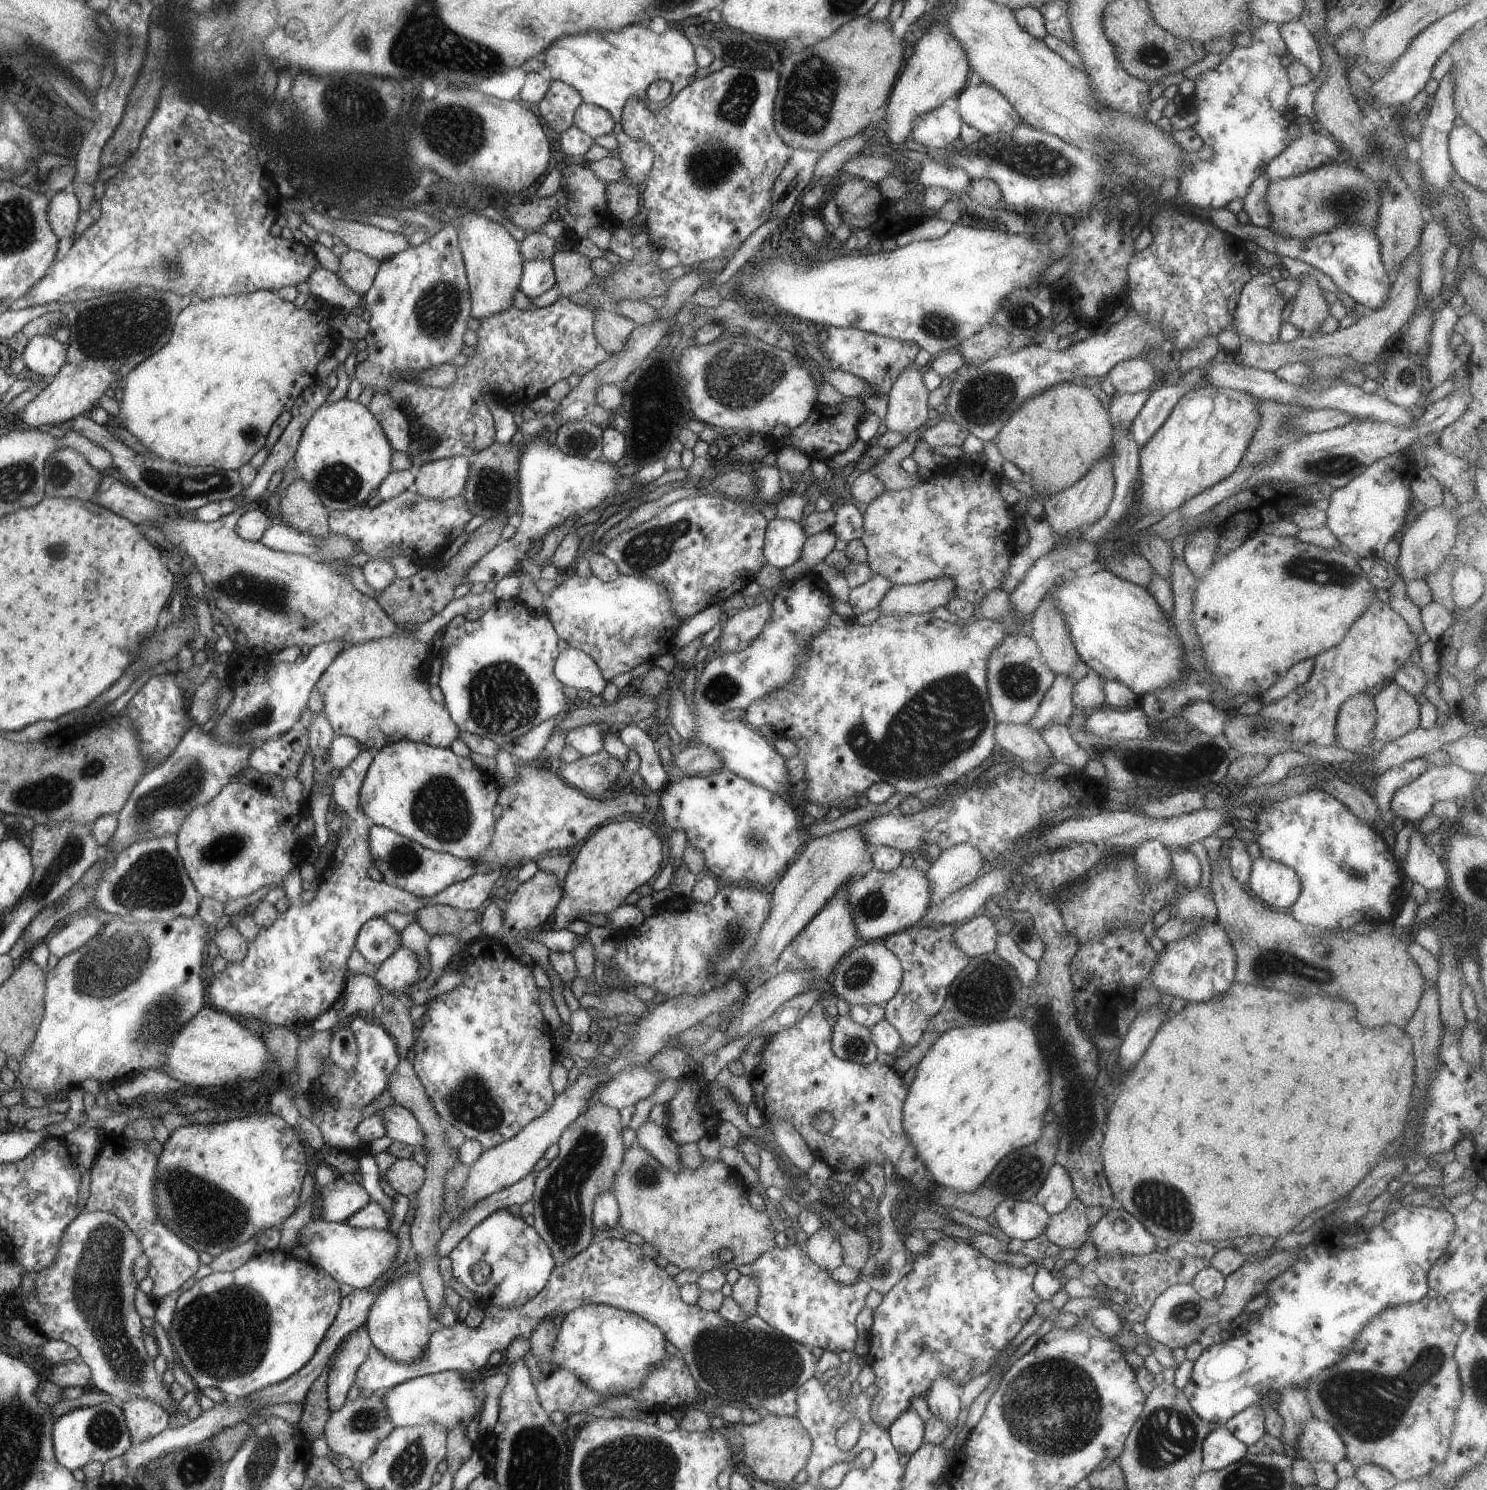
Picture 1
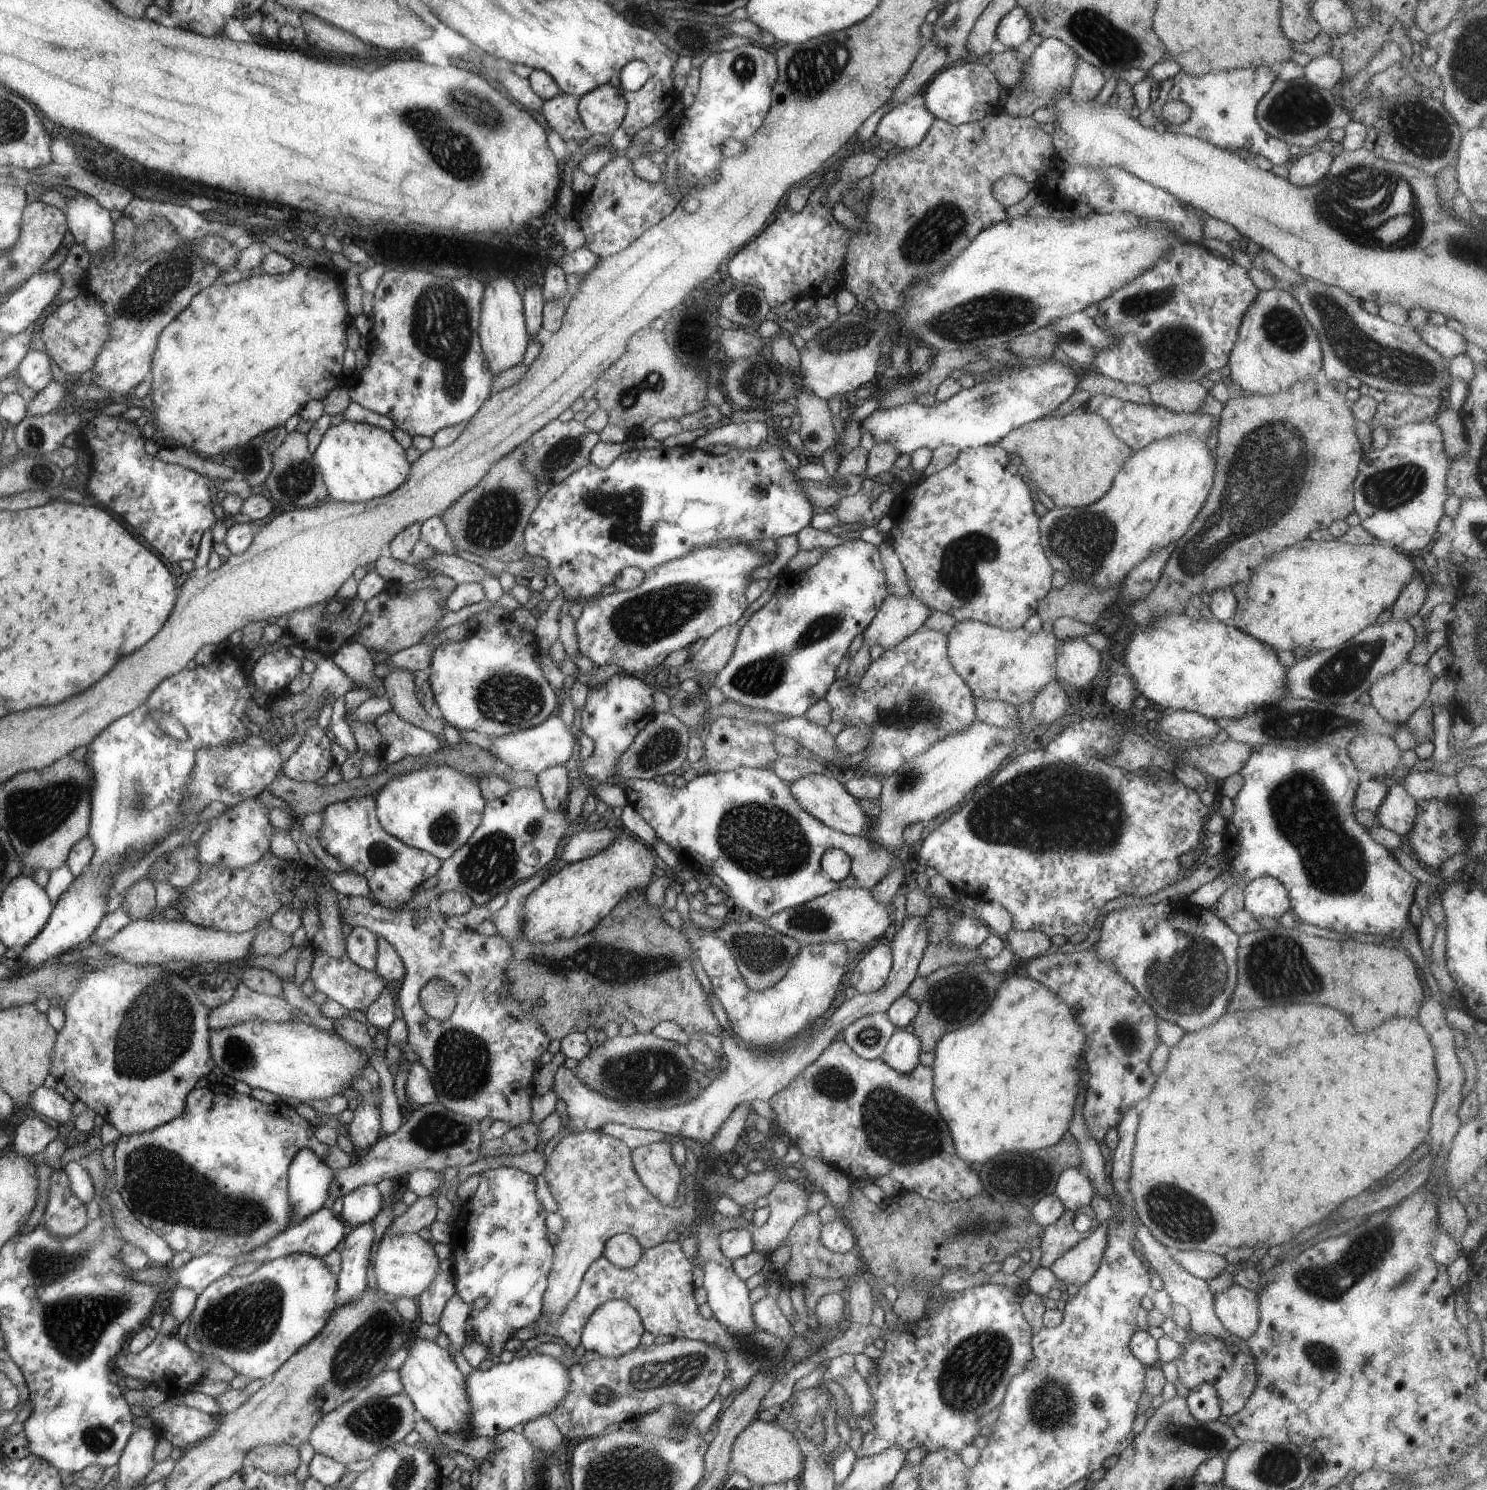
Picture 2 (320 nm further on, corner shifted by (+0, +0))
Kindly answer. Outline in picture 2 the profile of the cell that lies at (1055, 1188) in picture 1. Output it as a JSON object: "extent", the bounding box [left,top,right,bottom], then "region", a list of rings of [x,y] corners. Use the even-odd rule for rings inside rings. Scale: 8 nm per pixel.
{"extent":[1055,1167,1096,1211],"region":[[[1076,1167],[1066,1168],[1058,1178],[1055,1194],[1066,1210],[1075,1211],[1089,1206],[1096,1195],[1092,1182]]]}

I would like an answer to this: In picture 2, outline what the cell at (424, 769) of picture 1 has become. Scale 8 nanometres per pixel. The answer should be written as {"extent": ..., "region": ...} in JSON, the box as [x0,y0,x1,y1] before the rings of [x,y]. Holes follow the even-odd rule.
{"extent":[374,764,488,861],"region":[[[426,764],[426,768],[394,776],[378,794],[374,794],[378,821],[385,832],[397,837],[403,844],[432,853],[440,861],[450,859],[454,852],[469,843],[474,832],[481,826],[488,802],[484,800],[478,782],[480,777],[461,772],[448,764]]]}

